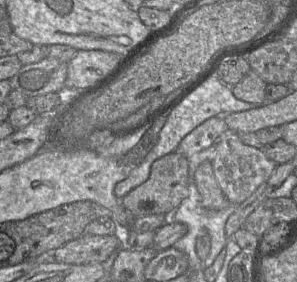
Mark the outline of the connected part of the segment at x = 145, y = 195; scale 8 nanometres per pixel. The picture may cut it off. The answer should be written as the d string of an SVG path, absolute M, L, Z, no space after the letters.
M177 152L157 159L151 166L149 178L122 197L122 205L135 217L174 212L189 195L188 169L188 159Z

